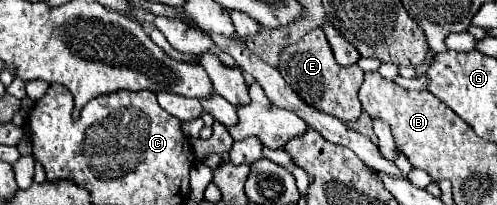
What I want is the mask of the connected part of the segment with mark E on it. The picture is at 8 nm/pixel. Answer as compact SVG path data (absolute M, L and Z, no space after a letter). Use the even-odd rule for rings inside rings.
M321 27L311 29L297 43L291 43L281 51L281 55L279 55L279 73L297 91L297 95L303 101L317 107L319 111L335 115L343 123L355 121L361 115L361 101L357 97L357 89L361 87L363 71L357 65L341 67L341 65L335 63L333 51L331 51L331 47L327 43L327 37L325 37Z

